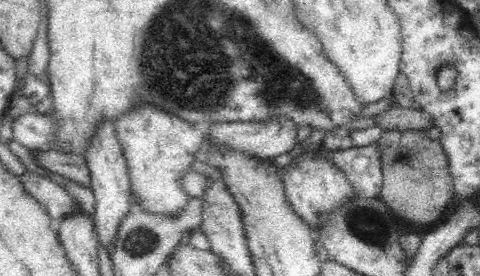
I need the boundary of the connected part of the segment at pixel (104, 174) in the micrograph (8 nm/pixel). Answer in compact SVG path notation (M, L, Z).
M106 121L98 127L94 139L90 141L86 149L85 159L90 174L89 188L95 197L93 213L93 230L97 235L99 247L109 254L112 253L118 237L118 229L126 215L134 210L133 197L131 196L130 178L126 159L122 153L120 141L118 141L115 124Z

